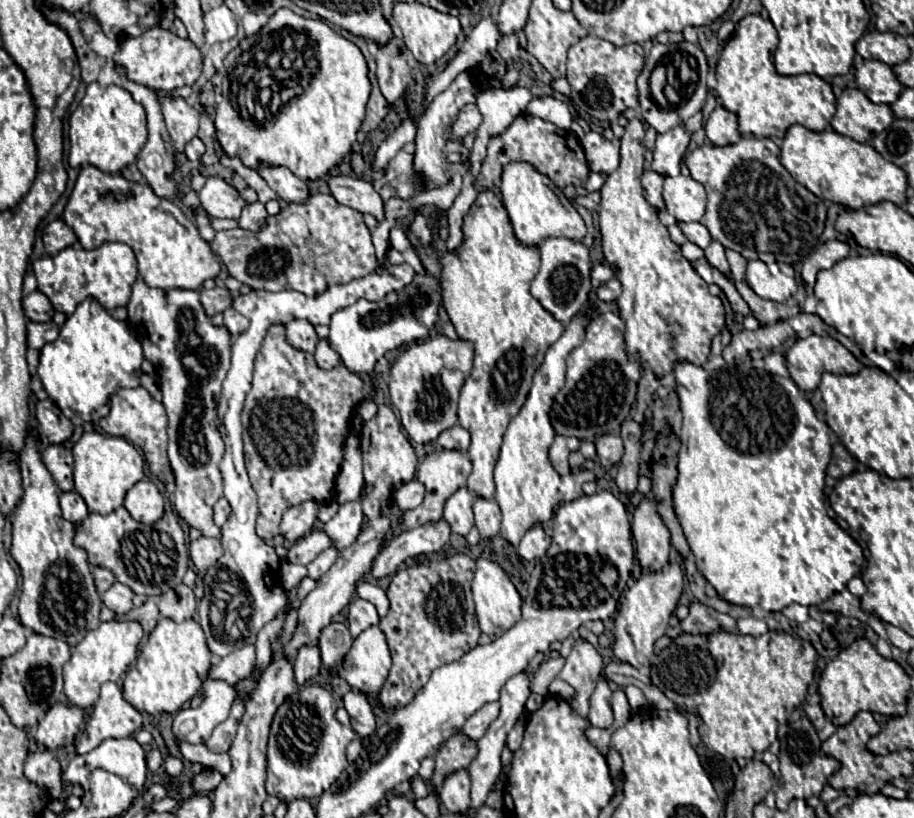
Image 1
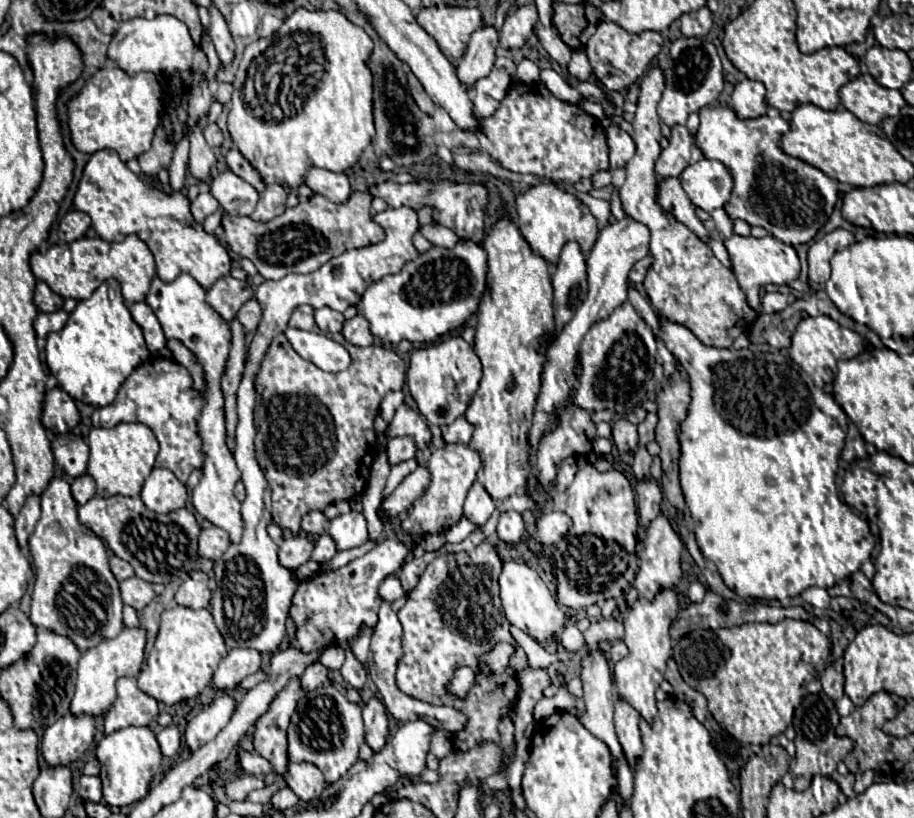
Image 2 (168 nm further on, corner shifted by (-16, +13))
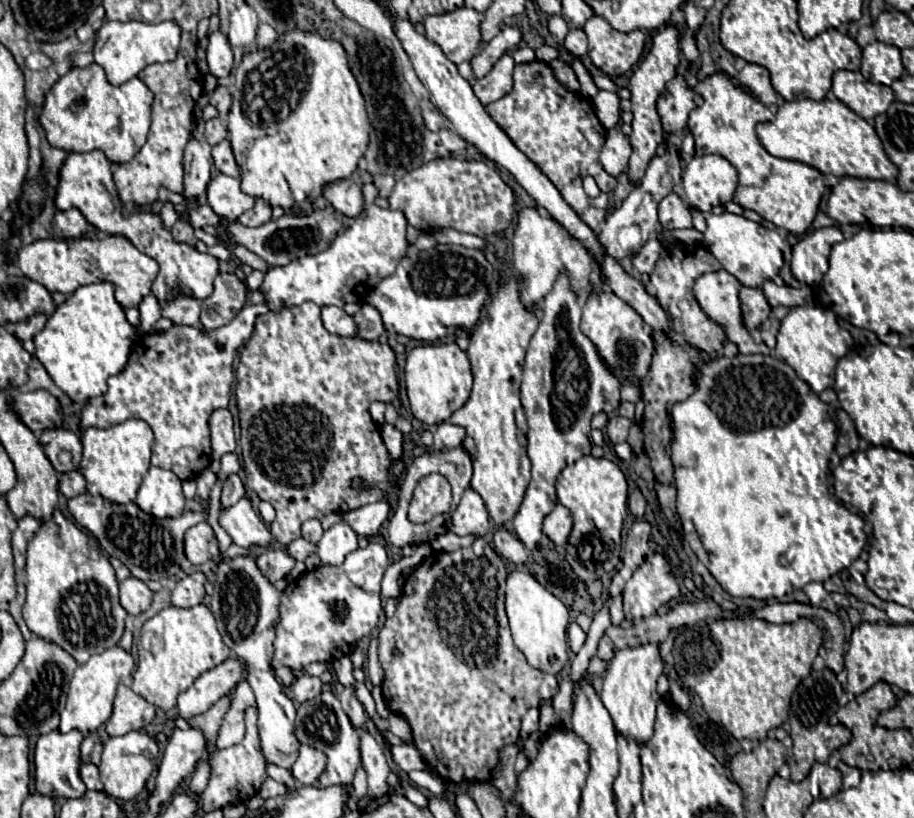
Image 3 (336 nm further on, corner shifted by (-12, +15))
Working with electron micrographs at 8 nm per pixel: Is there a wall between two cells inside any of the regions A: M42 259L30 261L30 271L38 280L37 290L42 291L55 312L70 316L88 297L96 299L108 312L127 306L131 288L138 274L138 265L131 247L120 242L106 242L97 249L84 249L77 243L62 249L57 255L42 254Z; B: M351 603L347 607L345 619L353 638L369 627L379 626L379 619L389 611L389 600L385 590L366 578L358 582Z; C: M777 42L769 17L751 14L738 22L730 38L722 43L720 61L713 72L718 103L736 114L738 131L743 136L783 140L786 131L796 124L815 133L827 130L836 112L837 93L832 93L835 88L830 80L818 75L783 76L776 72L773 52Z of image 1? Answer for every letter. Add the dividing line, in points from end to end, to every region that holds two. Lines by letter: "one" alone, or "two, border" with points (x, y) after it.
A: one
B: two, border (356, 595), (370, 601), (377, 614), (381, 617)
C: one

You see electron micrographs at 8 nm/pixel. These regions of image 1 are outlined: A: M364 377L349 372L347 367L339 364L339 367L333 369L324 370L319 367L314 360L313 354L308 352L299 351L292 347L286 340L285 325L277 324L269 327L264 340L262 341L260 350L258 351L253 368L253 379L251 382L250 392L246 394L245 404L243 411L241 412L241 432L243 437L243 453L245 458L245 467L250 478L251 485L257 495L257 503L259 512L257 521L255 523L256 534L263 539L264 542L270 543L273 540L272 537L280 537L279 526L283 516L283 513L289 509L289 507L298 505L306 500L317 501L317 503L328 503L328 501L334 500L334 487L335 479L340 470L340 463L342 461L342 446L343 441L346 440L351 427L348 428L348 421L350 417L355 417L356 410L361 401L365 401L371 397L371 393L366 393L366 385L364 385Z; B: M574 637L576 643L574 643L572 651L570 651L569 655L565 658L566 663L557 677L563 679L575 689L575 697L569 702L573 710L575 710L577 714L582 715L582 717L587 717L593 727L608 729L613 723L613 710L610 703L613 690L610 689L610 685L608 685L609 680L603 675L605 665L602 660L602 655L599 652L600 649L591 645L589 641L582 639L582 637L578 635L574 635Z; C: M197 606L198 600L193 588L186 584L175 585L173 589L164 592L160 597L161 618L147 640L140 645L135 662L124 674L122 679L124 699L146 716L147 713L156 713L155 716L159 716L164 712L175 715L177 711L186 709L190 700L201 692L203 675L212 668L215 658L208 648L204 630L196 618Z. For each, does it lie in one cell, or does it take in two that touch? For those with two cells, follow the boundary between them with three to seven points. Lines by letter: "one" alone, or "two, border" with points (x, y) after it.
A: one
B: two, border (602, 674), (596, 679), (588, 698), (587, 716)
C: two, border (161, 616), (169, 617), (177, 622), (185, 618), (195, 618)

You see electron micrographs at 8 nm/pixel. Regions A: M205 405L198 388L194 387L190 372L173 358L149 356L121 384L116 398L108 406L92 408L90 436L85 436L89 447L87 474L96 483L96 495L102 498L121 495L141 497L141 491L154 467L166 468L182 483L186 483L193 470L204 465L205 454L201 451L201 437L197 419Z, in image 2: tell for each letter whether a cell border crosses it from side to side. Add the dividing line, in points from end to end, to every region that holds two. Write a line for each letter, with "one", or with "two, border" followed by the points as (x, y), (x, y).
A: two, border (92, 426), (112, 427), (118, 423), (135, 421), (143, 423), (158, 442), (155, 466)

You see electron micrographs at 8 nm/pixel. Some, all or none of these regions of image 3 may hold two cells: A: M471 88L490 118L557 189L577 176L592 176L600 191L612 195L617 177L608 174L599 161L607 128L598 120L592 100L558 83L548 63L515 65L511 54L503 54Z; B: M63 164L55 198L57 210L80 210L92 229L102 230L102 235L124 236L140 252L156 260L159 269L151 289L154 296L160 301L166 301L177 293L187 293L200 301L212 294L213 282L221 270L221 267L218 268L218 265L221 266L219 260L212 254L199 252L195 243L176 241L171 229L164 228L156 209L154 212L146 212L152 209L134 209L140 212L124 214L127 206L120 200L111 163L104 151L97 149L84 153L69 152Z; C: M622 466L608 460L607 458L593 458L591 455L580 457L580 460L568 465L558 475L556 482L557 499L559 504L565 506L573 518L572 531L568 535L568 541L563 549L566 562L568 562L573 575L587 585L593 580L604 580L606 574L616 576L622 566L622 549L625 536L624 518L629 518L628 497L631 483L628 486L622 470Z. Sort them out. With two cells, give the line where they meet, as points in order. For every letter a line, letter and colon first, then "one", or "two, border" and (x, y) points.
A: two, border (515, 65), (512, 71), (511, 89), (485, 107)
B: one
C: one

